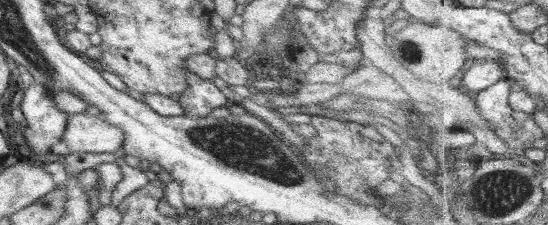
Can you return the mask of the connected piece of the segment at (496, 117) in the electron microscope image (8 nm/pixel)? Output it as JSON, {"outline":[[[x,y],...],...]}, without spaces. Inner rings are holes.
{"outline":[[[510,79],[499,81],[487,90],[476,93],[477,108],[480,113],[494,123],[495,134],[504,141],[516,138],[522,125],[514,119],[514,109],[508,103],[508,95],[512,89]]]}

